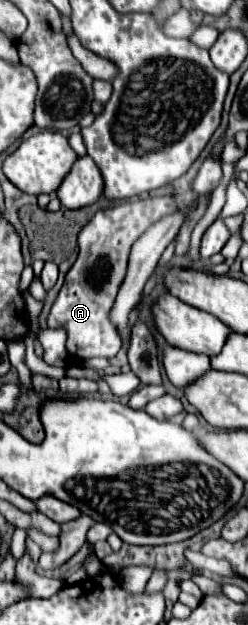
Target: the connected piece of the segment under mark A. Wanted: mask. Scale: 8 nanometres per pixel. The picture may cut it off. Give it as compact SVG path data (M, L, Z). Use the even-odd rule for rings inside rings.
M152 197L124 203L118 207L98 211L78 235L78 259L66 275L66 281L50 309L47 326L51 329L64 327L67 332L66 350L70 357L86 361L90 357L112 359L120 347L122 339L108 321L108 311L114 305L116 293L126 277L128 255L132 243L156 221L178 211L174 197Z

